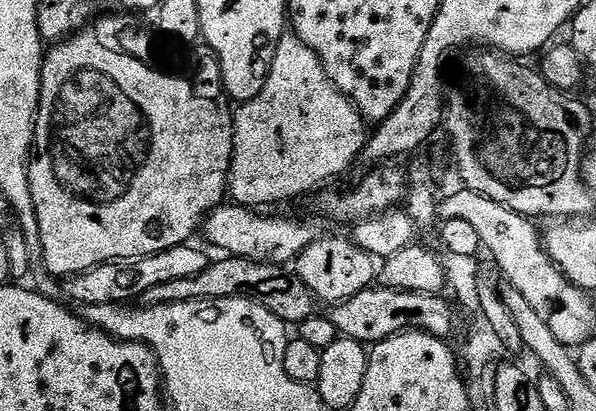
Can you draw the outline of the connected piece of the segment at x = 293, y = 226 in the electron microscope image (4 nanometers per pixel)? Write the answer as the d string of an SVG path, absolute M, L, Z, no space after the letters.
M220 205L214 211L211 211L206 217L204 224L204 235L214 247L219 247L219 252L236 259L251 259L257 263L276 263L279 265L290 265L297 260L298 254L308 245L312 245L320 237L320 231L317 231L310 223L301 223L298 219L277 219L270 213L259 213L257 210L249 207L240 207L237 205Z

